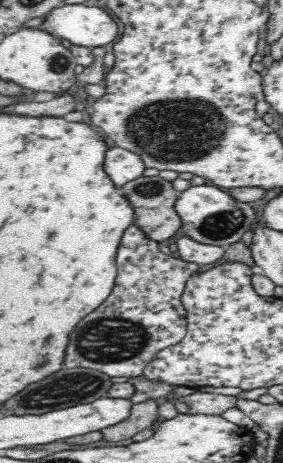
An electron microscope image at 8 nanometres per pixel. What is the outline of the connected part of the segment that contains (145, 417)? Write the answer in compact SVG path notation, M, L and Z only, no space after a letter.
M152 399L148 402L132 404L131 414L120 424L101 430L105 442L119 442L127 440L142 432L143 430L153 428L160 416L157 413L157 400Z

